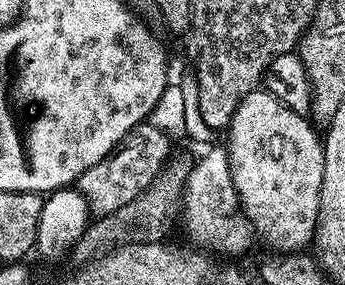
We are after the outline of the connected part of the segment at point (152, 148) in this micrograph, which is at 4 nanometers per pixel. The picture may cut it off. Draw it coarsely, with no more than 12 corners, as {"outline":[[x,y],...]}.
{"outline":[[144,122],[79,176],[92,213],[141,195],[172,155]]}

